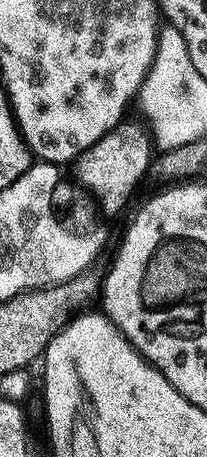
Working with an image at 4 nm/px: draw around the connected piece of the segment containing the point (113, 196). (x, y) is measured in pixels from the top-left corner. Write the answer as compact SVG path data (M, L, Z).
M122 124L108 134L75 164L81 183L108 219L118 216L130 203L138 185L148 177L154 160L151 130L145 125Z

